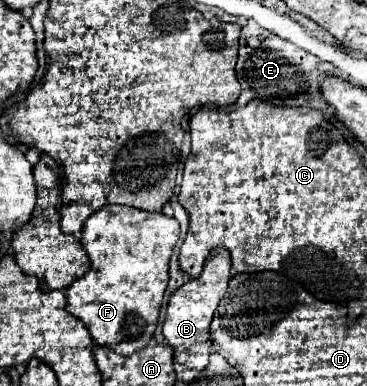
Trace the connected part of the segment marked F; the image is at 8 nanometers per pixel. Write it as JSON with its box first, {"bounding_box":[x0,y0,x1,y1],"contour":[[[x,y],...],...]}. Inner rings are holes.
{"bounding_box":[66,207,180,355],"contour":[[[102,207],[84,223],[80,243],[90,257],[90,271],[66,289],[66,309],[84,321],[96,345],[108,347],[118,355],[132,355],[150,343],[168,285],[168,261],[178,235],[180,227],[174,217],[152,215],[134,207]]]}

